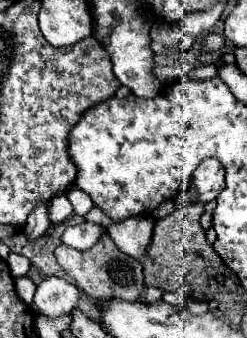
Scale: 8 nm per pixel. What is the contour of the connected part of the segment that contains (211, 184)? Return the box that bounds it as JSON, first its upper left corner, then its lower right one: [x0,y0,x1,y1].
[192,158,224,202]

